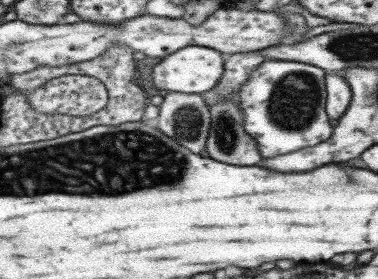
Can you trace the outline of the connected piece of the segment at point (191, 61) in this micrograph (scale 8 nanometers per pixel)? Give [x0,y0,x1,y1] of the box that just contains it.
[152,46,225,94]

